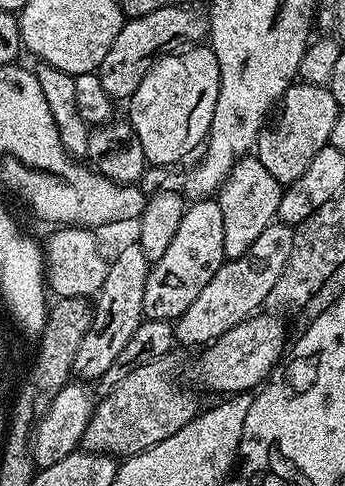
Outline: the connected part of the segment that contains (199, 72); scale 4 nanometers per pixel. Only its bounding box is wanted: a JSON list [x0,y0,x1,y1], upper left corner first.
[126,45,219,167]

